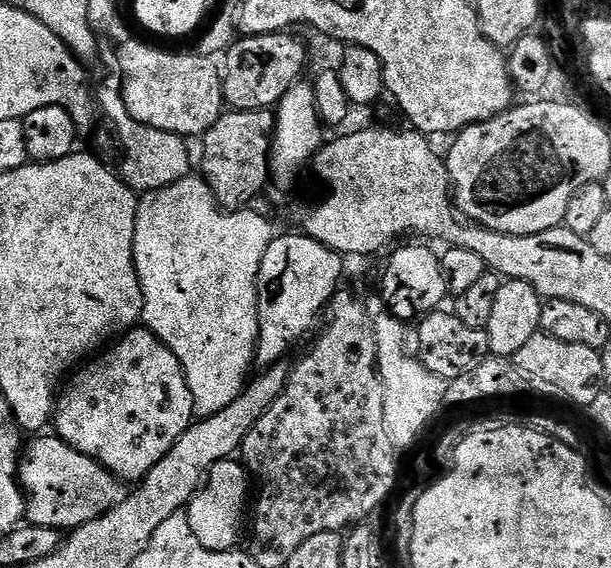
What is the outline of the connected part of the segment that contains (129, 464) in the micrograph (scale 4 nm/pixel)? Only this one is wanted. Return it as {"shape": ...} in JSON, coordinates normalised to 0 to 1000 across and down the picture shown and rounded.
{"shape":[[[216,579],[182,609],[155,629],[164,632],[151,630],[141,644],[129,650],[137,653],[124,651],[123,669],[110,683],[101,683],[87,725],[87,759],[115,787],[139,798],[183,829],[193,843],[232,847],[244,826],[250,826],[250,819],[257,819],[257,812],[277,798],[296,762],[303,762],[313,750],[319,738],[316,699],[309,692],[306,665],[290,629],[283,629],[283,621],[249,583]]]}

